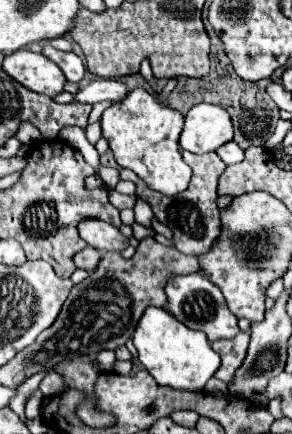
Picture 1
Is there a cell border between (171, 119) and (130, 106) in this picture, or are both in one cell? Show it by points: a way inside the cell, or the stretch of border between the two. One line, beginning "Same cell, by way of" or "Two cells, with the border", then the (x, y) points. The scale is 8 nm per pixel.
Same cell, by way of (151, 111)

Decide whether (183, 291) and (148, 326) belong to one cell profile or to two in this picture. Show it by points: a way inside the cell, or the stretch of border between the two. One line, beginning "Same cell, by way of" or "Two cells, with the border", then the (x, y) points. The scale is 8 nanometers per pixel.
Two cells, with the border (165, 308), (176, 320), (182, 322), (184, 326), (192, 330), (204, 332), (208, 342), (211, 343)

